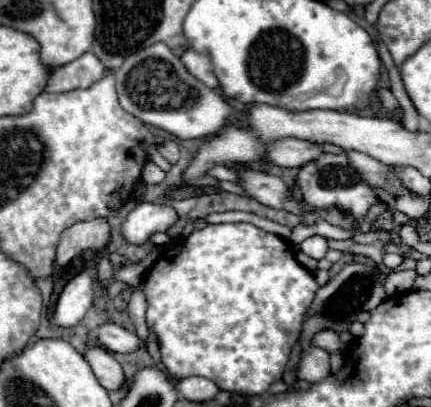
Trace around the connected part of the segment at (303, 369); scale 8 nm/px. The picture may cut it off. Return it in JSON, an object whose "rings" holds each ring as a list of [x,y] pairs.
{"rings":[[[314,346],[300,358],[296,374],[298,374],[298,378],[302,378],[310,384],[324,380],[330,374],[330,354],[326,350],[320,350]]]}

